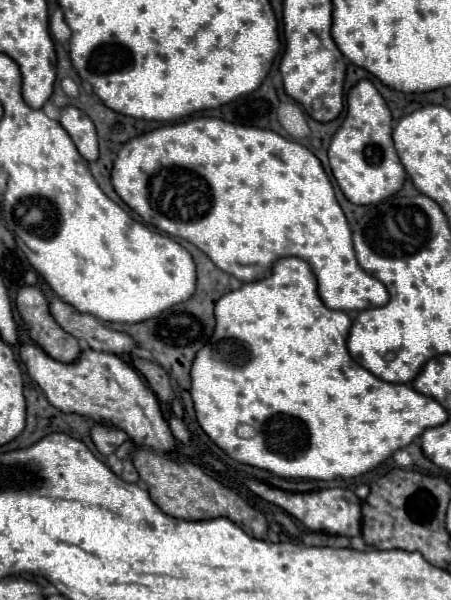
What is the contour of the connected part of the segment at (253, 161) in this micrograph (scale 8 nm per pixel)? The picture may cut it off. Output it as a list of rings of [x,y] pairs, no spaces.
[[[190,118],[182,124],[174,124],[174,126],[162,126],[162,128],[156,128],[148,134],[142,134],[142,136],[136,136],[132,138],[130,142],[126,142],[122,146],[122,150],[118,152],[118,158],[114,160],[114,168],[112,168],[112,184],[114,184],[114,190],[116,194],[144,220],[148,222],[150,226],[170,234],[170,236],[176,236],[176,238],[184,238],[188,242],[192,242],[194,246],[198,246],[206,256],[210,256],[210,260],[214,260],[214,264],[224,270],[226,274],[232,274],[236,276],[240,282],[254,282],[254,280],[262,280],[262,276],[266,276],[272,268],[272,264],[284,256],[298,256],[302,260],[306,260],[316,278],[318,278],[318,292],[320,292],[320,298],[322,302],[332,308],[332,310],[342,310],[342,312],[354,312],[354,310],[366,310],[366,308],[376,308],[376,306],[384,306],[388,302],[388,290],[386,286],[366,274],[358,260],[356,260],[356,254],[354,254],[354,246],[352,246],[352,232],[350,232],[350,226],[346,222],[346,216],[340,208],[340,204],[336,202],[336,196],[334,196],[334,188],[320,164],[320,160],[302,144],[298,142],[292,142],[292,140],[286,140],[282,136],[278,136],[276,132],[272,130],[260,130],[260,128],[252,128],[252,126],[240,126],[240,124],[232,124],[232,122],[224,122],[220,118]]]

